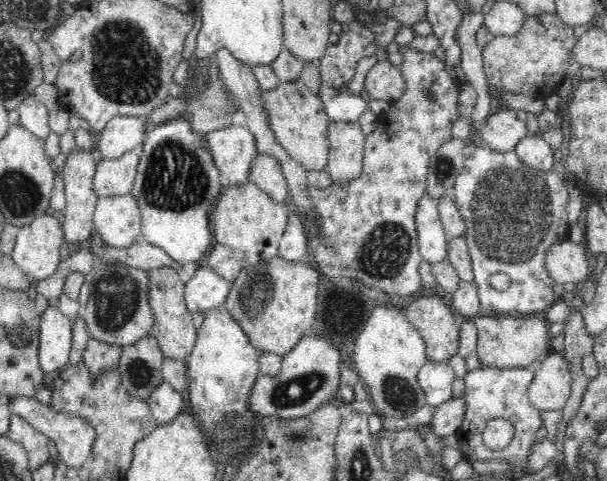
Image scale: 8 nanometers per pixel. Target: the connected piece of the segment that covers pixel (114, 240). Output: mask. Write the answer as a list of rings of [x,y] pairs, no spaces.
[[[132,193],[98,198],[93,223],[101,239],[113,248],[133,245],[141,238],[139,202]]]

